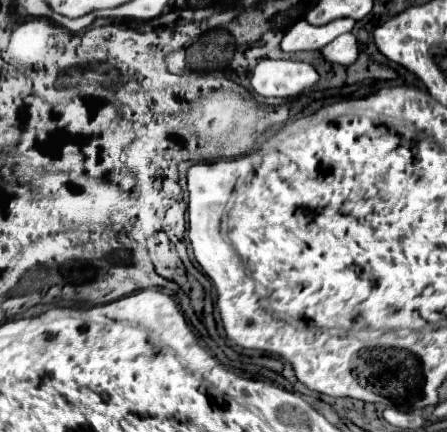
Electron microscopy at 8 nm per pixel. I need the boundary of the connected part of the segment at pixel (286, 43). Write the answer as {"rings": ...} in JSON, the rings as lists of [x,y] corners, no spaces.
{"rings":[[[337,18],[325,26],[313,26],[307,20],[299,20],[281,42],[283,52],[297,52],[297,50],[321,50],[325,44],[335,40],[337,36],[351,32],[355,26],[353,18]]]}

